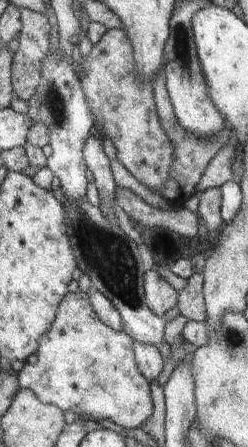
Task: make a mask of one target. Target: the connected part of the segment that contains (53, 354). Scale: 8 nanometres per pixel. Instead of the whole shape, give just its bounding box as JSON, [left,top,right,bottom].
[16,292,153,431]

